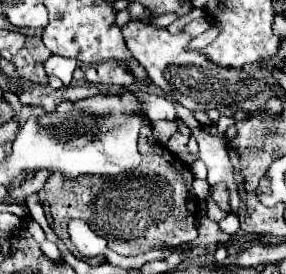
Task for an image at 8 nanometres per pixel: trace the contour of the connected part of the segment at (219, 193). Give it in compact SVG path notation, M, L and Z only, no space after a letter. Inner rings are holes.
M218 183L212 187L211 196L216 199L216 203L220 205L220 209L224 209L226 213L232 213L232 207L228 203L228 189L224 183Z

